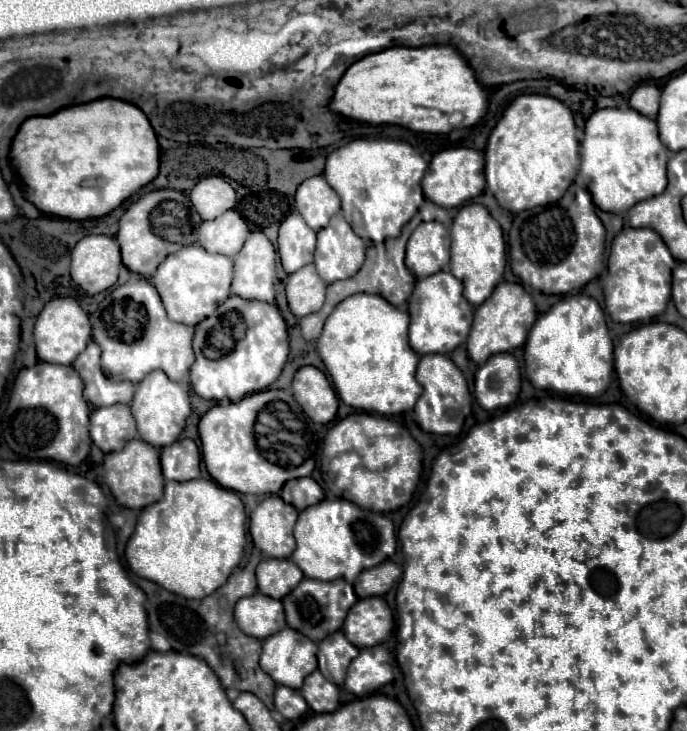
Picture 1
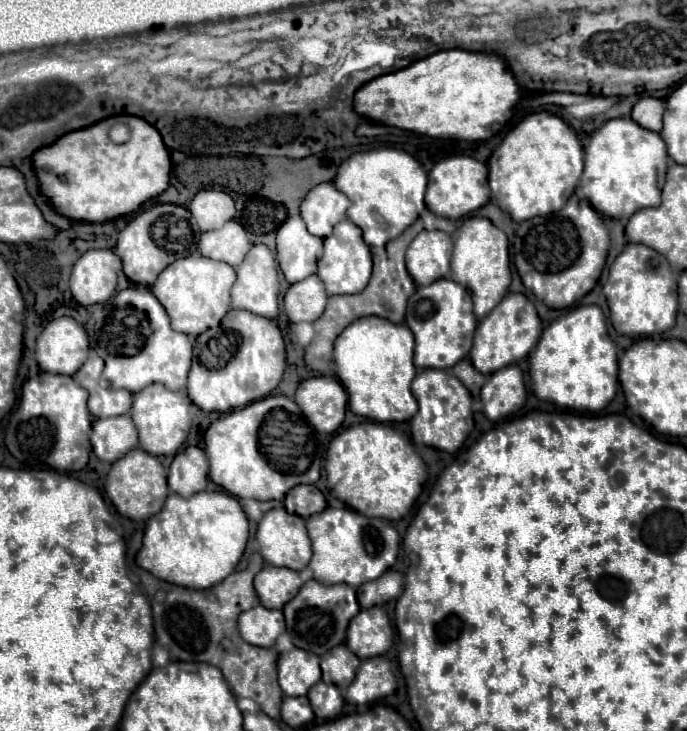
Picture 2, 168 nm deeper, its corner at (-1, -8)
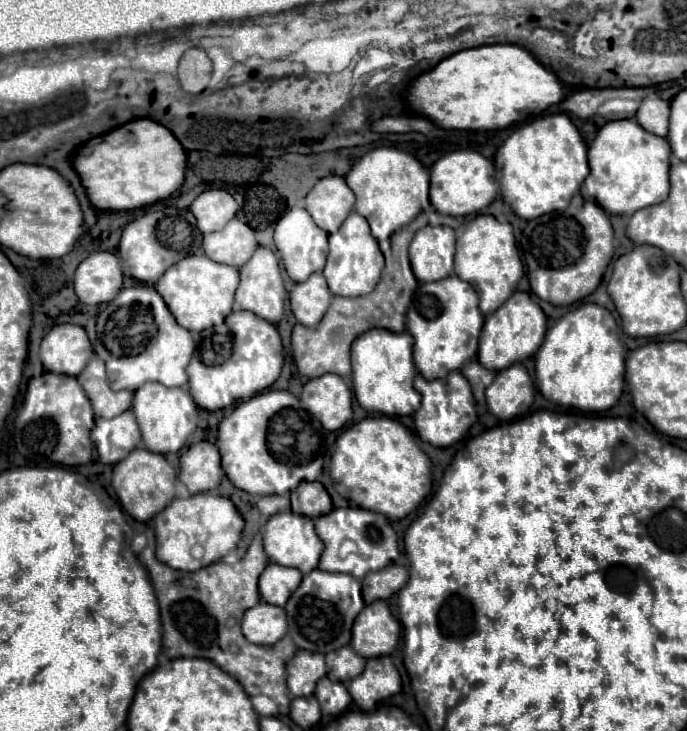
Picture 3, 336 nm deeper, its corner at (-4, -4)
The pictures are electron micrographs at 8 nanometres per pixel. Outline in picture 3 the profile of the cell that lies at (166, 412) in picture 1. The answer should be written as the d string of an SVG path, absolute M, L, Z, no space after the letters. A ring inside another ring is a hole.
M147 382L139 390L135 390L133 412L137 418L145 448L157 454L179 452L189 440L189 436L195 432L197 420L199 420L199 408L193 402L187 388L167 388L159 382Z

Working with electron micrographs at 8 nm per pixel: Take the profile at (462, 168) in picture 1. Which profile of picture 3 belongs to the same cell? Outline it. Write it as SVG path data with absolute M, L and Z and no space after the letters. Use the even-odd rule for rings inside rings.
M457 150L439 158L431 168L429 200L433 208L449 216L469 216L487 208L497 196L499 184L495 180L493 162L473 150Z

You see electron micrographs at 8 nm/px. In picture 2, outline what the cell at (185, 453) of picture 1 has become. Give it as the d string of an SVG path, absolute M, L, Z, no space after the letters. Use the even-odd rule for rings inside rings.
M188 446L184 452L176 454L168 470L170 492L180 496L192 496L206 490L208 484L208 458L198 446Z

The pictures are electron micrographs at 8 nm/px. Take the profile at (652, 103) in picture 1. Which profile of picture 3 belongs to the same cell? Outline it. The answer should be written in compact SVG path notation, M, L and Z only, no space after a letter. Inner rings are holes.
M659 96L645 98L637 110L637 122L651 134L667 136L669 126L669 102L661 100Z

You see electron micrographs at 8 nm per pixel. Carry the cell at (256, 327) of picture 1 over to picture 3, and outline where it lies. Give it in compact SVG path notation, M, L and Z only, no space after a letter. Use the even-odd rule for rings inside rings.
M239 310L225 318L225 326L229 334L223 340L217 338L217 344L201 332L199 346L187 366L189 392L197 406L209 412L227 408L237 400L249 400L253 394L269 388L279 378L283 366L283 344L271 322Z

